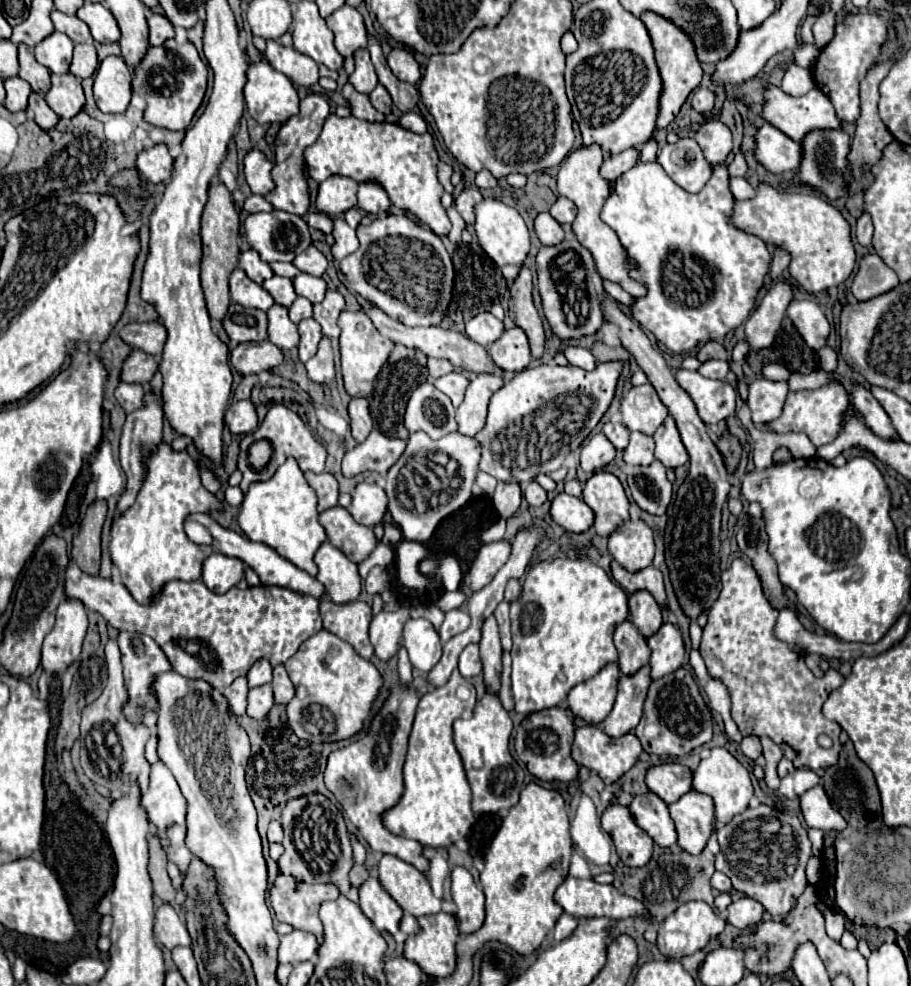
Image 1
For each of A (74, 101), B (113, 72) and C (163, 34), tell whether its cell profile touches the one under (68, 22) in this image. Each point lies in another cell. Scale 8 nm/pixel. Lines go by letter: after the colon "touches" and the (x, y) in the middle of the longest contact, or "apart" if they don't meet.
A: apart
B: apart
C: apart

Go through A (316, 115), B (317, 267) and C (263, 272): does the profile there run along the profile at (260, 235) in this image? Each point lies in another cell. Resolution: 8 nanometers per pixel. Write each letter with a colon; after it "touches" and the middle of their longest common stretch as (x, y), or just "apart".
A: touches (287, 212)
B: touches (301, 252)
C: touches (260, 255)

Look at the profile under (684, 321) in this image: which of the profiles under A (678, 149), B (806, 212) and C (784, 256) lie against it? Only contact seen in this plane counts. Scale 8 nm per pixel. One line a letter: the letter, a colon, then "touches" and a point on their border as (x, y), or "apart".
A: touches (678, 184)
B: touches (743, 228)
C: touches (770, 264)

